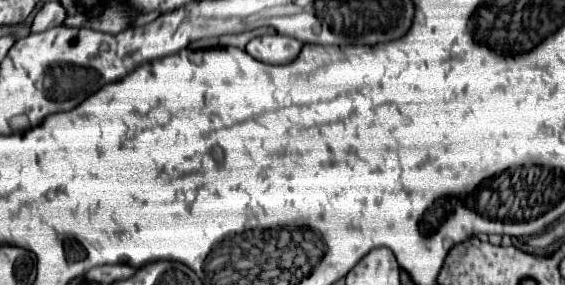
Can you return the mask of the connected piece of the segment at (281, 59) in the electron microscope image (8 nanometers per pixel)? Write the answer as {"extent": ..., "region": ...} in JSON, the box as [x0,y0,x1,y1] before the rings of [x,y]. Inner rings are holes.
{"extent":[246,33,304,63],"region":[[[276,33],[276,35],[254,37],[246,45],[246,51],[262,63],[290,63],[298,57],[302,45],[304,43],[294,37],[286,37],[286,35]]]}

